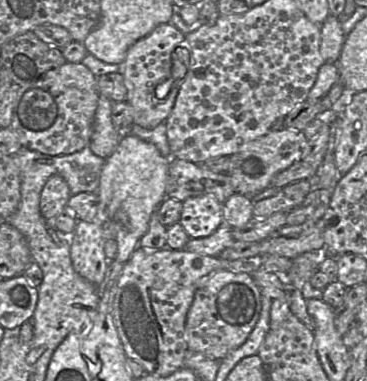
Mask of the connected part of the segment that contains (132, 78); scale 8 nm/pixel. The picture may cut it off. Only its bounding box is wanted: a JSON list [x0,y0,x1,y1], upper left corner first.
[121,22,185,129]

